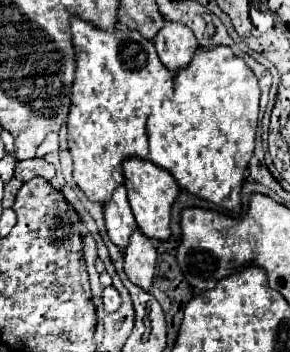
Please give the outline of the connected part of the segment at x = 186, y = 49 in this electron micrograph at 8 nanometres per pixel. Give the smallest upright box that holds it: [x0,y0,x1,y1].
[153,20,197,74]

